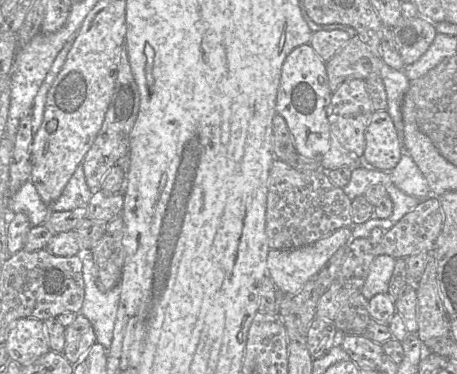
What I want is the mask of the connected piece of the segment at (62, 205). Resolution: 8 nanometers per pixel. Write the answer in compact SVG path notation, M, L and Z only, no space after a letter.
M82 165L78 166L60 197L50 205L53 211L69 211L87 206L93 192L86 183Z

